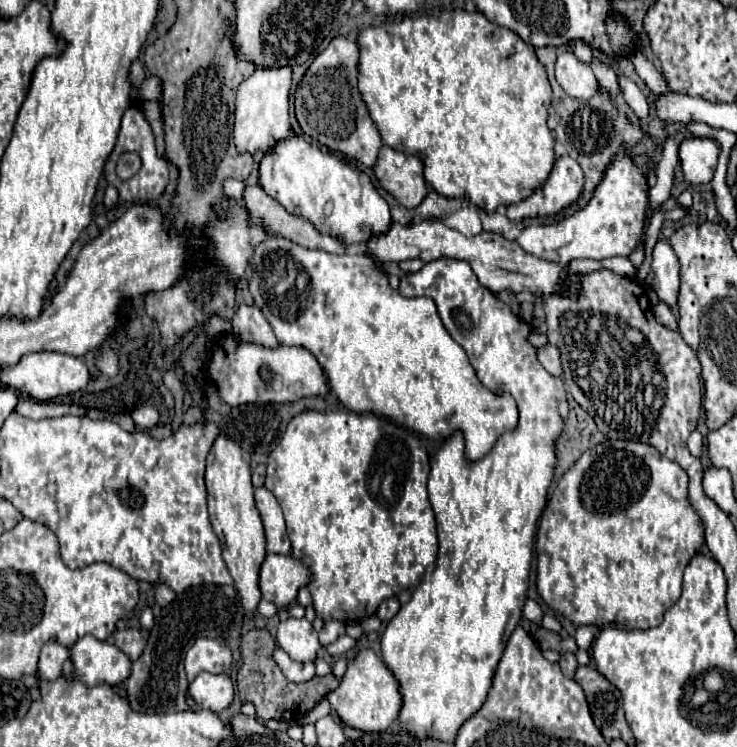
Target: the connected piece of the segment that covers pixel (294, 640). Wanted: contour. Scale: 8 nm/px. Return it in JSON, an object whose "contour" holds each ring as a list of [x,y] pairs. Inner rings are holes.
{"contour":[[[288,617],[286,621],[280,621],[276,641],[280,649],[284,649],[294,661],[300,663],[314,661],[322,647],[318,641],[318,633],[306,617]]]}

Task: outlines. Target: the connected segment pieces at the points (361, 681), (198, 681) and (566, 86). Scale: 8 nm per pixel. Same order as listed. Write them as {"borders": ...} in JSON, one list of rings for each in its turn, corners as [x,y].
{"borders":[[[[360,649],[358,655],[348,663],[348,669],[340,681],[340,685],[328,693],[328,701],[332,711],[338,717],[360,731],[384,731],[388,729],[400,715],[402,709],[402,693],[400,683],[394,673],[388,669],[382,657],[378,657],[372,649]]],[[[200,673],[194,681],[188,685],[190,697],[208,711],[220,713],[226,709],[234,699],[234,687],[228,675],[212,675],[212,673]]],[[[570,51],[558,55],[556,81],[574,99],[588,99],[598,89],[594,71],[588,65],[580,63]]]]}

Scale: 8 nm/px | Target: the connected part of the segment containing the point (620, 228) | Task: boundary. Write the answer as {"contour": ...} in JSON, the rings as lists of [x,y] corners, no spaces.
{"contour":[[[616,153],[616,157],[608,163],[602,181],[596,185],[596,189],[592,193],[592,199],[582,209],[578,209],[576,213],[560,219],[554,225],[524,227],[516,241],[526,253],[532,253],[534,257],[540,257],[540,259],[552,261],[552,263],[560,263],[560,265],[568,265],[574,259],[606,259],[606,257],[616,257],[616,255],[628,257],[642,237],[640,233],[642,233],[642,225],[644,225],[646,205],[648,205],[646,175],[640,171],[640,167],[634,165],[634,161],[628,153]]]}

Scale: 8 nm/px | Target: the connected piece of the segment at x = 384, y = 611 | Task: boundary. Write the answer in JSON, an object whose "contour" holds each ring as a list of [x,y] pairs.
{"contour":[[[390,597],[388,601],[380,603],[380,609],[378,609],[376,615],[382,619],[382,623],[386,623],[386,621],[390,621],[396,615],[398,609],[400,609],[400,601],[396,597]]]}

